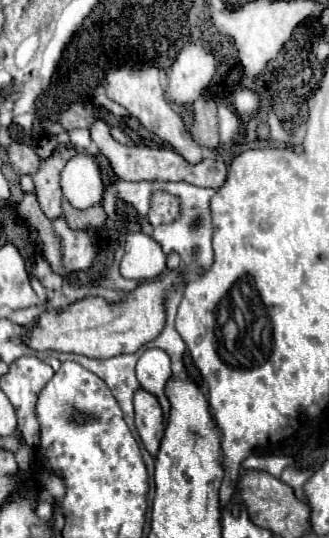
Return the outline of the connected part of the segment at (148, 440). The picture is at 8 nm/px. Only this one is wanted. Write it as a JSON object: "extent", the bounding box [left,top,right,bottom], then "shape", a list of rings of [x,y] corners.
{"extent":[135,389,165,457],"shape":[[[143,389],[135,393],[135,427],[145,449],[151,453],[151,457],[157,457],[165,429],[161,405],[151,393]]]}

